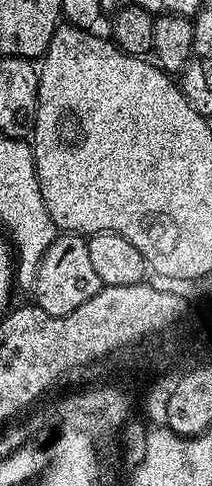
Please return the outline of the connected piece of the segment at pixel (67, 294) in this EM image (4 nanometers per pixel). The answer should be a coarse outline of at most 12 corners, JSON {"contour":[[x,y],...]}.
{"contour":[[60,232],[38,264],[34,305],[66,316],[100,291],[88,238]]}

